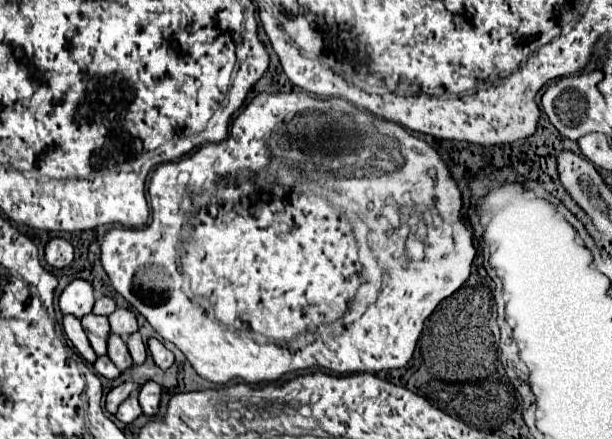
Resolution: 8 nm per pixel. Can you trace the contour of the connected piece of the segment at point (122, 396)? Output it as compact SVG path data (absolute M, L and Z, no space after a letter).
M124 382L124 384L116 386L114 390L110 390L110 394L106 396L106 410L108 410L110 414L116 414L118 406L120 406L134 390L138 390L138 384L134 384L134 382Z

